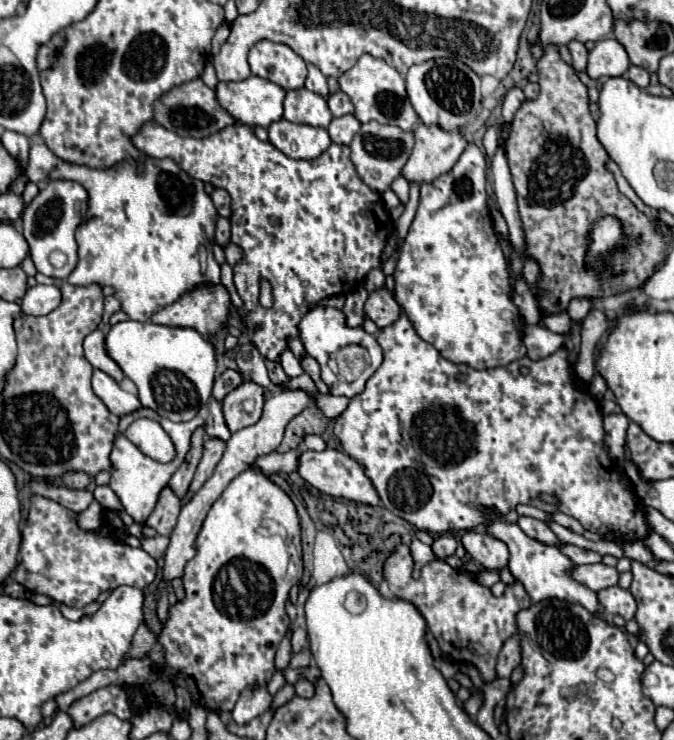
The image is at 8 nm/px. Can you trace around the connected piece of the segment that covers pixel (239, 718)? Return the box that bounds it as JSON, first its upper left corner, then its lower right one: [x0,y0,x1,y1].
[230,687,272,723]

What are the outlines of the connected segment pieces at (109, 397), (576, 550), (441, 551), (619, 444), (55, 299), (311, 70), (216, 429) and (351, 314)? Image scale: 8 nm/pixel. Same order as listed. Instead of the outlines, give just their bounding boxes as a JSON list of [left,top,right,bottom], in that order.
[[92,369,140,417],[560,545,602,565],[432,535,458,559],[604,413,628,461],[20,285,60,317],[306,65,328,99],[206,399,230,441],[342,287,368,327]]

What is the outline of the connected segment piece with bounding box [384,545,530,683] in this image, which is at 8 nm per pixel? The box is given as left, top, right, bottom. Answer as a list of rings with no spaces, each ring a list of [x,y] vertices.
[[[398,545],[390,557],[386,559],[384,563],[384,579],[388,581],[390,585],[390,591],[394,595],[394,599],[404,599],[408,603],[412,603],[420,615],[426,619],[426,627],[428,627],[428,633],[438,641],[442,653],[446,655],[446,651],[452,651],[452,659],[456,661],[470,661],[478,667],[480,675],[482,675],[482,681],[484,683],[492,683],[496,679],[496,655],[502,647],[502,643],[516,633],[518,625],[516,625],[516,615],[520,609],[526,609],[530,607],[530,595],[526,593],[524,585],[516,579],[514,583],[510,583],[504,591],[504,595],[496,597],[492,595],[492,591],[484,585],[480,585],[476,581],[476,577],[472,577],[470,573],[466,571],[458,571],[458,569],[452,569],[448,563],[444,561],[432,561],[428,565],[424,565],[418,573],[418,577],[412,575],[414,573],[414,559],[410,555],[410,547],[406,545]]]

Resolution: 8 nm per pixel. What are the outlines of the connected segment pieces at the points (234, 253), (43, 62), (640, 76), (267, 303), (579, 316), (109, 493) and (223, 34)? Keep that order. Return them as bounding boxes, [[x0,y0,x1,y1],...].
[[224,243,242,265],[36,45,54,71],[626,67,650,89],[259,279,273,308],[568,297,594,325],[94,485,122,511],[212,23,230,55]]

